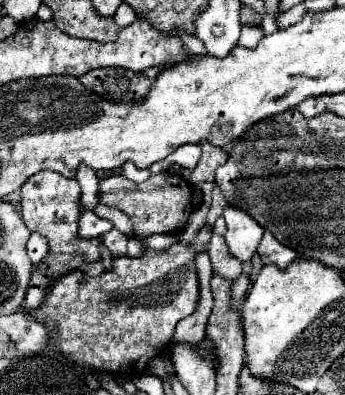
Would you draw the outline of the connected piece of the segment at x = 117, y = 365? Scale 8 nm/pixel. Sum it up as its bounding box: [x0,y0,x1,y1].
[19,226,211,372]

